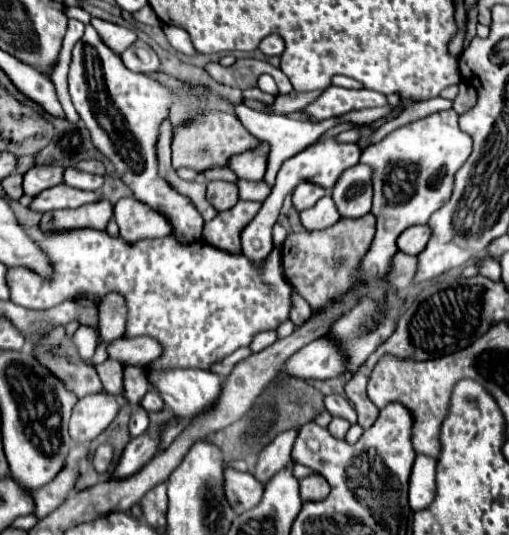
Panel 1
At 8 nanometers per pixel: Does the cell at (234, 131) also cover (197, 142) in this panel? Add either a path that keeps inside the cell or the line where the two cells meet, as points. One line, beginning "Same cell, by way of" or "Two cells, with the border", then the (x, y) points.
Same cell, by way of (215, 133)

